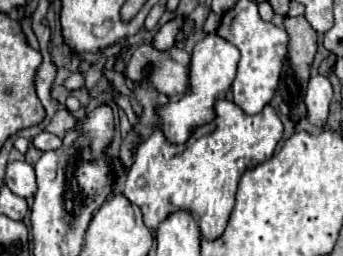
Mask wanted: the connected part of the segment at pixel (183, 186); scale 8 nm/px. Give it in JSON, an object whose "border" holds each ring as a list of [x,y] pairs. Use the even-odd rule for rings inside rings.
{"border":[[[220,98],[214,108],[216,130],[202,138],[192,138],[186,144],[174,146],[168,144],[162,130],[156,128],[152,136],[140,144],[122,192],[130,202],[142,208],[144,224],[150,230],[156,230],[172,212],[186,210],[196,220],[204,240],[222,236],[234,208],[240,176],[248,168],[256,168],[256,164],[268,160],[282,140],[282,122],[272,106],[266,106],[256,116],[248,116],[236,104]]]}

